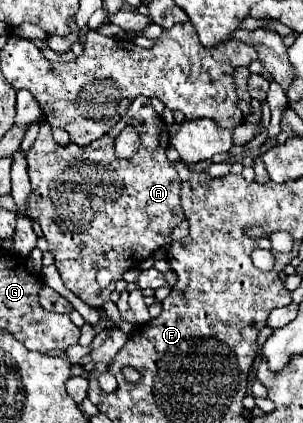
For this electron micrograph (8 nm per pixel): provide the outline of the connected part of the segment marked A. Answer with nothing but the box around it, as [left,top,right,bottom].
[26,96,184,310]

